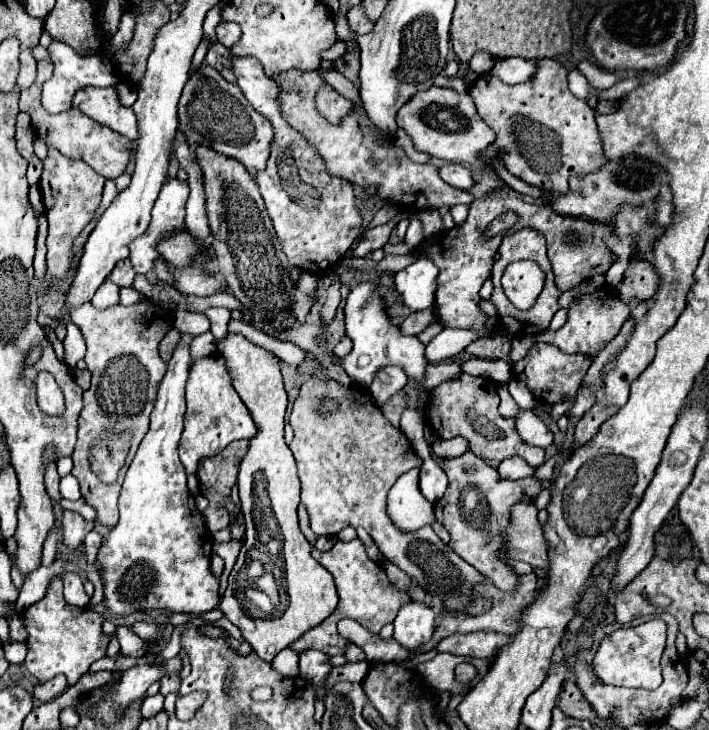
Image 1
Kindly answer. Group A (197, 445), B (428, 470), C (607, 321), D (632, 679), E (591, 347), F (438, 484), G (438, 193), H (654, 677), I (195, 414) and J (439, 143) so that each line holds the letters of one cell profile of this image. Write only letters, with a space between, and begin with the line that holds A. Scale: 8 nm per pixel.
A I
B F
C E
D H
G
J

